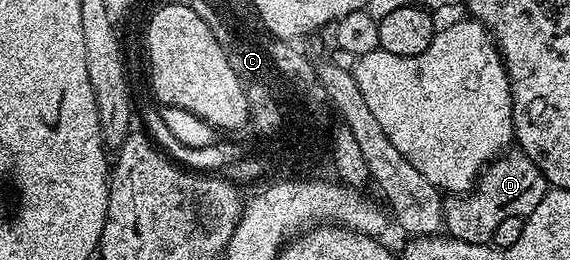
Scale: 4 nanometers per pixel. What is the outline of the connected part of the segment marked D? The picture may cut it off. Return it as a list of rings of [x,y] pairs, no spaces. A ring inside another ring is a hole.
[[[503,153],[495,157],[479,173],[469,192],[443,197],[444,230],[449,237],[459,238],[465,242],[489,243],[493,239],[497,226],[500,225],[500,220],[525,219],[526,215],[536,208],[536,204],[540,204],[540,200],[546,195],[548,189],[546,177],[542,175],[540,168],[536,168],[536,164],[527,154],[513,153]]]

